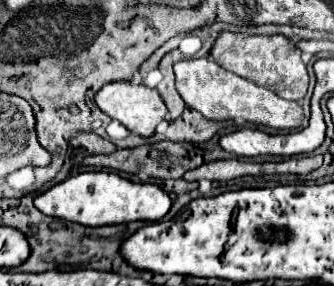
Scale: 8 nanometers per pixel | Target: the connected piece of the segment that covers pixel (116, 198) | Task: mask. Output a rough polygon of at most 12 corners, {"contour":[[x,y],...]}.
{"contour":[[111,172],[69,176],[35,198],[83,226],[157,222],[171,198]]}

